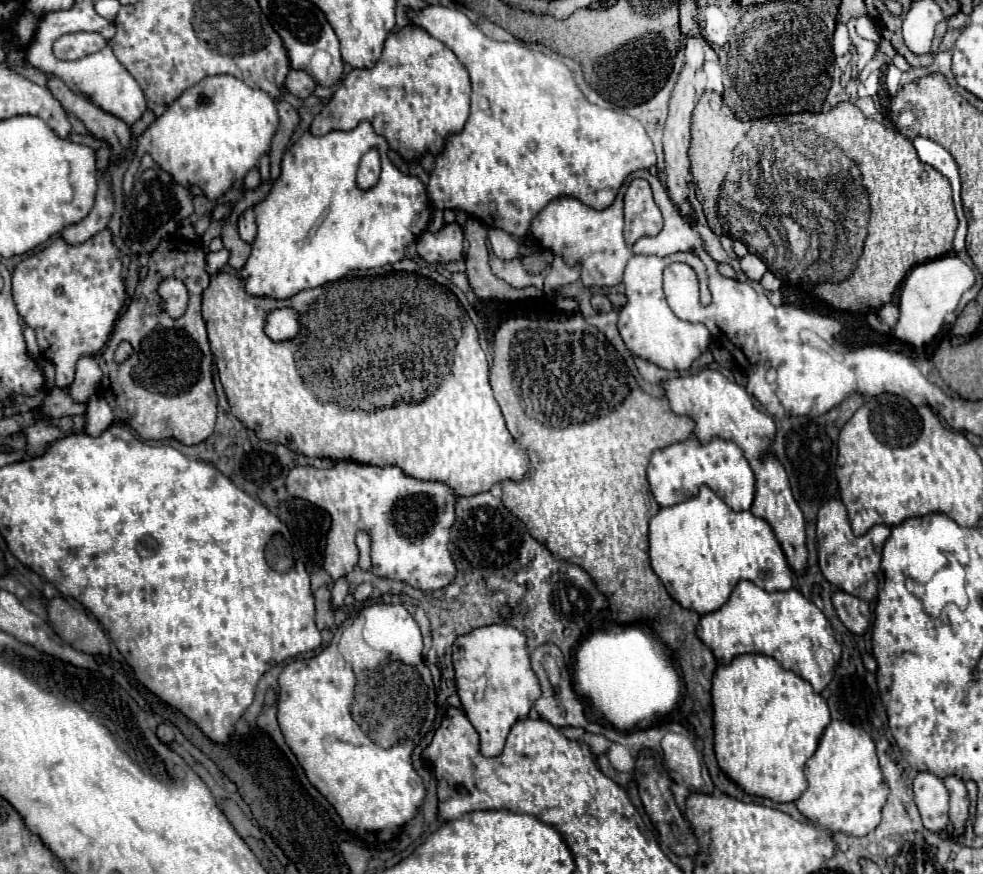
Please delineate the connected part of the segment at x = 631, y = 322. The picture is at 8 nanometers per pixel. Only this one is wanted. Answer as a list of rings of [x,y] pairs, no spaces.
[[[676,253],[672,257],[656,257],[656,255],[634,255],[624,271],[624,287],[626,287],[626,305],[620,309],[618,319],[618,331],[626,343],[626,347],[640,355],[646,361],[656,363],[662,369],[668,371],[686,371],[690,369],[692,361],[700,357],[702,351],[708,349],[710,343],[710,331],[702,323],[690,323],[678,319],[672,309],[666,303],[666,297],[662,293],[662,271],[666,265],[682,261],[688,263],[700,281],[700,303],[710,303],[710,291],[708,291],[708,277],[704,263],[692,255],[692,253]]]

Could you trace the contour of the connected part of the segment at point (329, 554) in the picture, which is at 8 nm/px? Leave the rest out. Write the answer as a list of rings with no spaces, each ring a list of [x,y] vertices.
[[[338,461],[332,469],[316,469],[316,467],[294,467],[286,477],[286,489],[290,495],[310,501],[322,509],[326,509],[332,517],[332,527],[326,543],[326,559],[324,569],[332,579],[340,579],[356,567],[356,531],[366,531],[372,541],[372,557],[374,557],[374,573],[388,579],[406,581],[408,585],[434,591],[450,585],[456,575],[454,561],[448,553],[450,525],[454,523],[454,493],[444,483],[418,481],[404,475],[398,467],[374,467],[362,465],[354,461]]]

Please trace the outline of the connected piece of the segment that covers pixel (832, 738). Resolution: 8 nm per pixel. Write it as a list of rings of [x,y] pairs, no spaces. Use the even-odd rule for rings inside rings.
[[[832,721],[820,739],[816,753],[806,761],[806,793],[796,801],[800,815],[814,823],[840,831],[848,837],[862,837],[874,831],[882,817],[882,805],[888,797],[888,785],[878,765],[876,747],[870,735],[846,721]]]

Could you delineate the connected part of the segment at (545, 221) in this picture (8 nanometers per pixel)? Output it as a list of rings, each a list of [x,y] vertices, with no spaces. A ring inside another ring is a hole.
[[[624,185],[620,187],[616,199],[606,209],[598,211],[574,197],[558,197],[550,201],[538,217],[532,221],[530,235],[540,241],[544,249],[562,255],[566,263],[582,263],[582,281],[586,287],[606,287],[618,285],[622,281],[624,259],[624,219],[622,219],[622,197]]]

